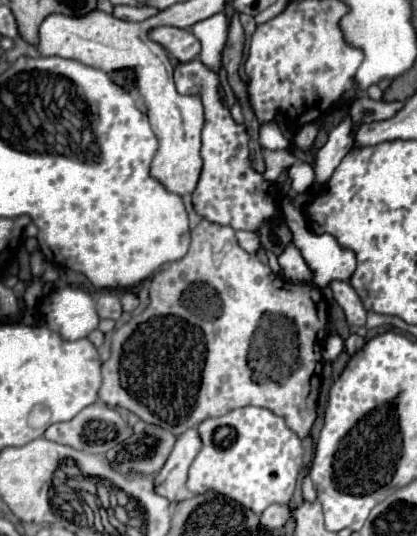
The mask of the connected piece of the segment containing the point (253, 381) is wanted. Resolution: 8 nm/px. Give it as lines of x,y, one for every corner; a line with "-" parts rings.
202,220
192,230
188,254
154,274
148,308
114,330
112,354
102,364
100,400
112,408
126,408
146,424
162,426
176,436
208,418
252,404
282,416
304,438
316,420
318,384
314,378
316,368
322,368
326,324
328,306
314,284
290,284
282,276
272,274
270,266
260,262
256,254
248,254
238,246
230,226

